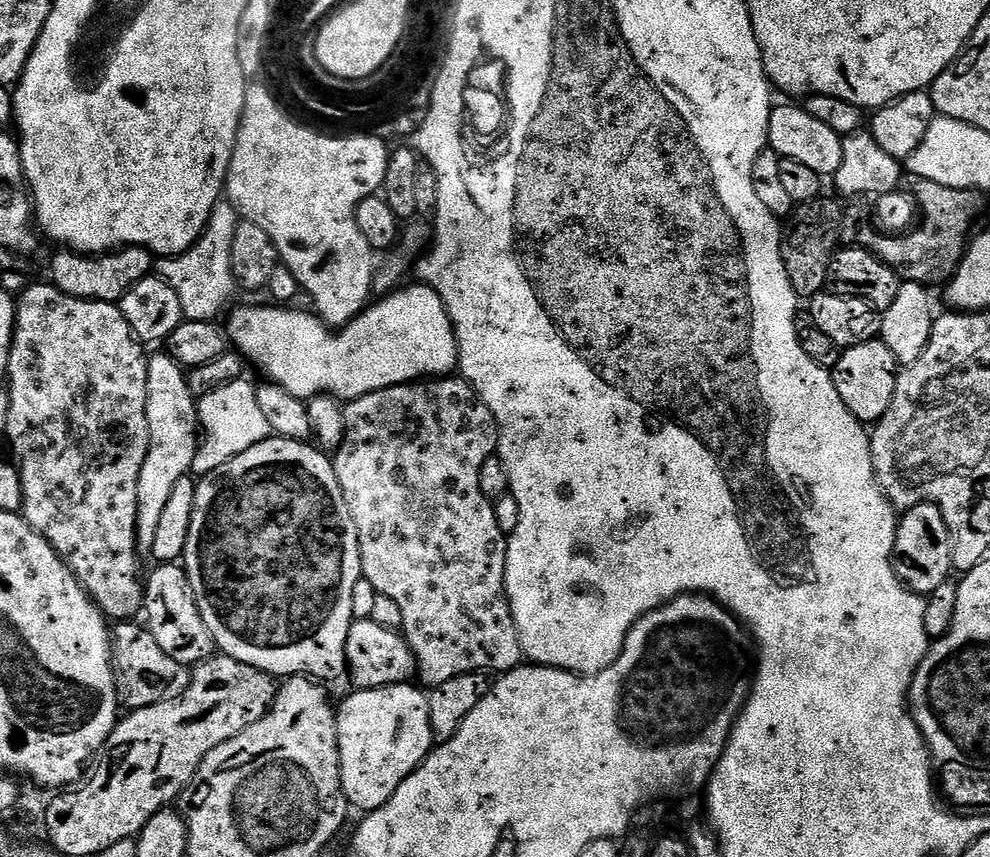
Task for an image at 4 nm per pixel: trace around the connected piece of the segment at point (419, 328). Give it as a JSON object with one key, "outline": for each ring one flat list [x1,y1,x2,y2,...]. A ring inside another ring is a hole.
{"outline":[[416,282,413,288,406,287,369,303,363,312,359,312,349,324,339,330,329,328,311,311,299,312,294,308,296,306,233,307,226,316,226,336,231,347,233,344,237,348,233,349,251,367,253,364,264,375,265,381,282,386,282,390,305,402,313,396,325,394,347,402,399,384,420,382,425,378,444,378,455,373,460,363,460,347,456,341,452,319,442,298,423,282]]}

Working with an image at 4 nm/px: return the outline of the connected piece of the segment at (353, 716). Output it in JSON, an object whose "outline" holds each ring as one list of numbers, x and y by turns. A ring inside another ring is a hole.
{"outline":[[361,688,351,693,338,704,336,714,336,733,340,751,340,777,344,797,353,809,361,808,367,814,378,810,416,772,416,767,423,762,434,747,432,727,430,726,430,706,427,695,421,694,417,700,396,700,396,688]]}

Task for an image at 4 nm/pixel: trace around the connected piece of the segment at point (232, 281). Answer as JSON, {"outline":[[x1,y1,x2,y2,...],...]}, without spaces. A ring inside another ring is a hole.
{"outline":[[221,199,220,203,214,206,201,236,181,256,165,256,159,261,158,275,174,289,174,294,178,294,185,320,215,321,223,317,226,309,233,303,232,295,238,292,238,285,232,269,232,251,234,234,241,219,232,201]]}

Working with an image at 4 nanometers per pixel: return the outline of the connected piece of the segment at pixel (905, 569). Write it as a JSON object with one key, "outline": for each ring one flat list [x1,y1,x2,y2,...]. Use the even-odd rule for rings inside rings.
{"outline":[[919,504,899,517,892,551,892,569,909,592,917,592,925,598,953,575,950,530,946,526,946,518,942,518,942,510,936,504]]}

